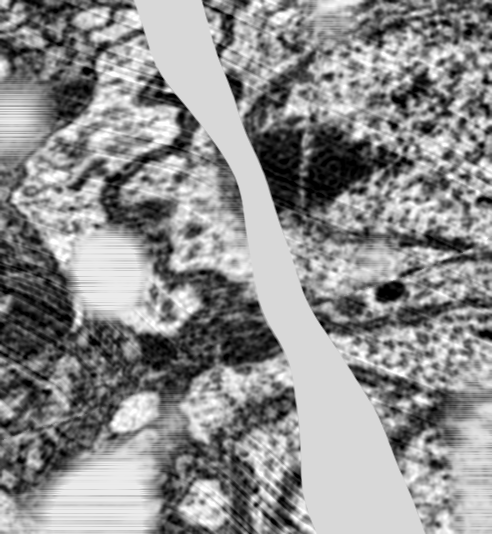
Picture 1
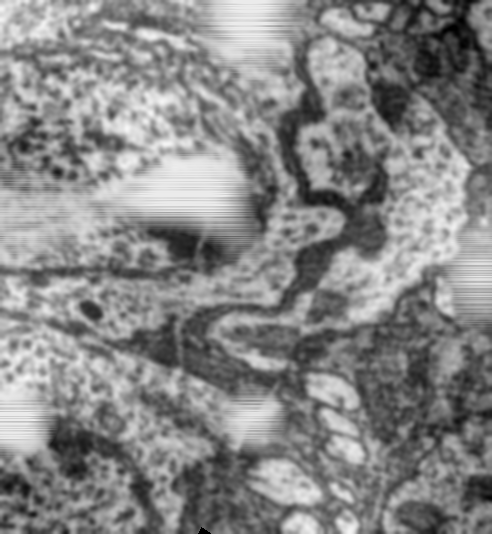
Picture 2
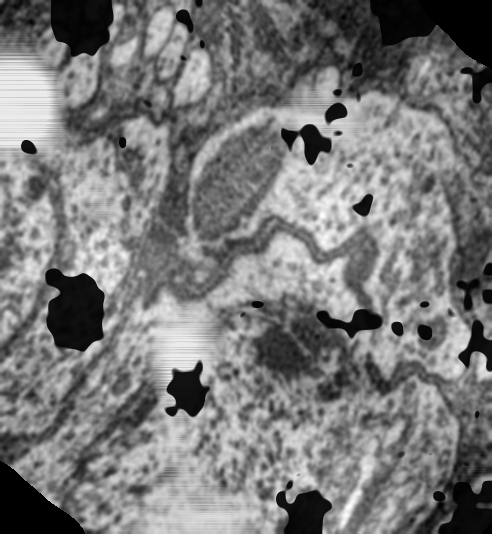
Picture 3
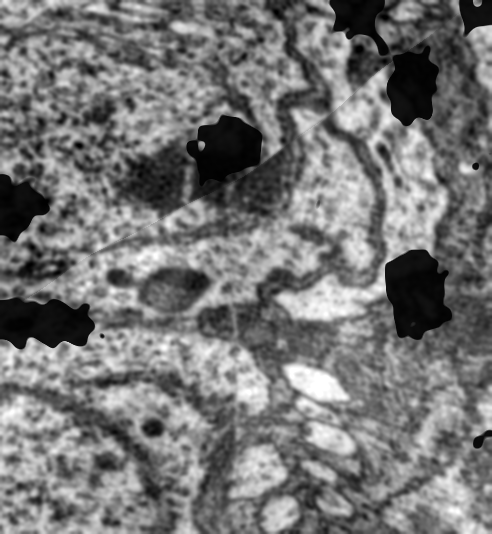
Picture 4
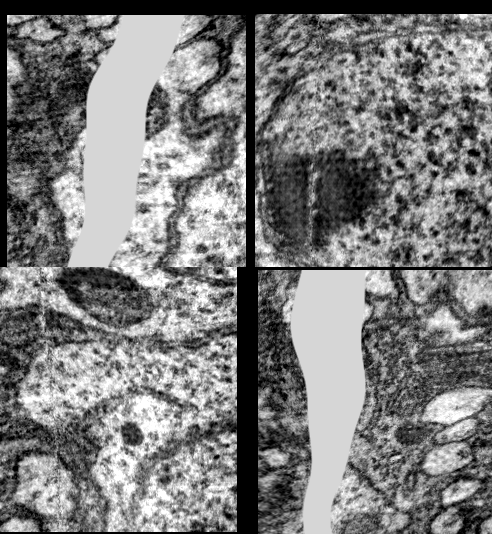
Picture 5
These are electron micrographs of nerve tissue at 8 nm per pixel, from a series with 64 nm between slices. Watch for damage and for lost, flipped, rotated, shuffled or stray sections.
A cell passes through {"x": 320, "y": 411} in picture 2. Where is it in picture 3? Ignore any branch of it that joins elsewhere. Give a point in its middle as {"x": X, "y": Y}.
{"x": 168, "y": 60}

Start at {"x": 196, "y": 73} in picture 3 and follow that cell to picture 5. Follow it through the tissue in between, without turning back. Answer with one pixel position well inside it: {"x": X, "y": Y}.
{"x": 460, "y": 402}

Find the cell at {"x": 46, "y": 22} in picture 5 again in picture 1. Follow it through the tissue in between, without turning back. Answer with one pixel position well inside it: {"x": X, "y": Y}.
{"x": 27, "y": 38}

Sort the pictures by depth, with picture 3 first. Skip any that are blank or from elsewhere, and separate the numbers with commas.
3, 2, 1, 4, 5

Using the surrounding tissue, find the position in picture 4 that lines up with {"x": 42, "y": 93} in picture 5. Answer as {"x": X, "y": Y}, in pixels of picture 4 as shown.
{"x": 438, "y": 53}

